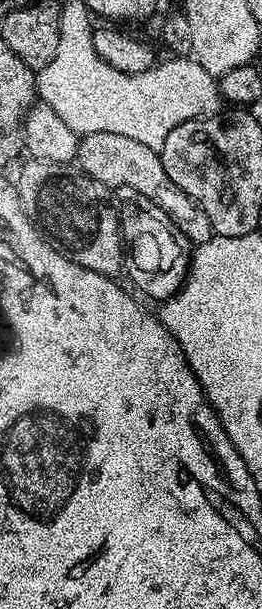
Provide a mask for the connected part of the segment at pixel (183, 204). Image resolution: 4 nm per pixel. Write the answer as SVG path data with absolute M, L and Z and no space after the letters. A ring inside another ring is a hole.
M92 132L81 137L76 160L81 171L104 182L112 190L135 188L148 199L155 200L162 211L168 214L169 219L187 236L191 245L207 244L211 236L215 235L208 214L204 214L204 210L188 194L184 194L184 190L180 190L170 181L162 165L161 155L155 149L144 146L144 142L136 142L136 138L124 138L124 134Z

